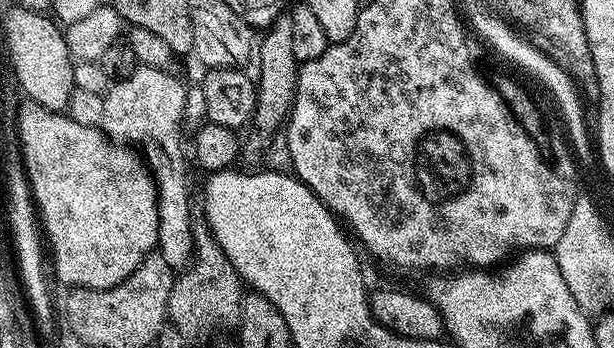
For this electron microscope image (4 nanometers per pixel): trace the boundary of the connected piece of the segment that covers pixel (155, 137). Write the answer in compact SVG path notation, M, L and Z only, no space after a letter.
M137 65L128 77L113 81L103 94L103 119L100 128L111 141L119 144L137 146L142 144L146 150L144 161L154 175L154 185L158 187L158 245L157 253L168 260L175 272L190 265L194 256L194 224L190 218L190 198L186 195L186 162L182 159L184 150L180 136L180 124L183 125L186 110L187 85L181 80L160 69Z

